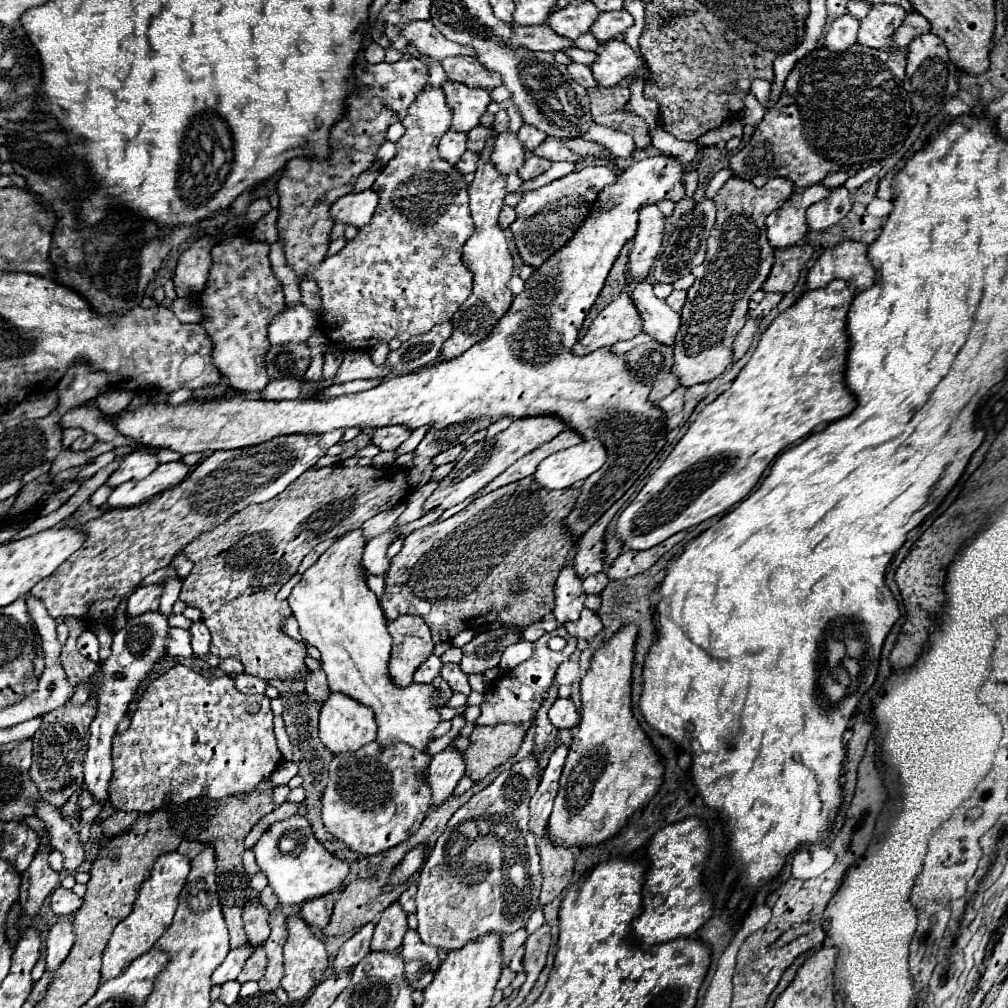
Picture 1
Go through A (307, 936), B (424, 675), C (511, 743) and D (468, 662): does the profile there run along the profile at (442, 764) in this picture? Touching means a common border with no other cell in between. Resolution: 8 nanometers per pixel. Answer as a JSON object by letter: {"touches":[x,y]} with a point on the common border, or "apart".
{"A":"apart","B":"apart","C":{"touches":[463,762]},"D":"apart"}

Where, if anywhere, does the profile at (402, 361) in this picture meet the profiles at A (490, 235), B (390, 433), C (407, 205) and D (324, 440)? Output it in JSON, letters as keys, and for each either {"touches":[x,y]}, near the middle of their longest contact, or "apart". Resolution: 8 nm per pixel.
{"A":{"touches":[447,339]},"B":"apart","C":{"touches":[427,331]},"D":"apart"}

